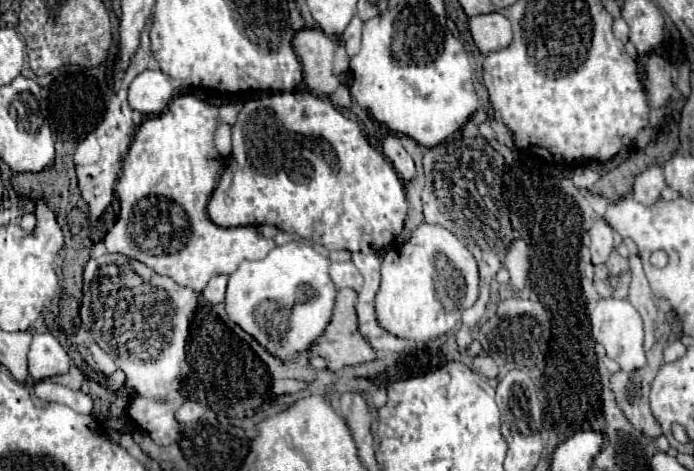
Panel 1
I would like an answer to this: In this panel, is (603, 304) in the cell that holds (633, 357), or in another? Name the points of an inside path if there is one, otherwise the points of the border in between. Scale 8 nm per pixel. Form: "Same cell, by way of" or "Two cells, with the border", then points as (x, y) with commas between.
Same cell, by way of (627, 336)

